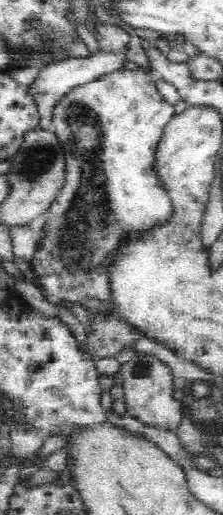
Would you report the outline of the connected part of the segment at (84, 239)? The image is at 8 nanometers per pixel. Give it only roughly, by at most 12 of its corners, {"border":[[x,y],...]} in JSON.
{"border":[[142,68],[53,106],[65,182],[31,261],[94,308],[121,234],[163,222],[173,118]]}

